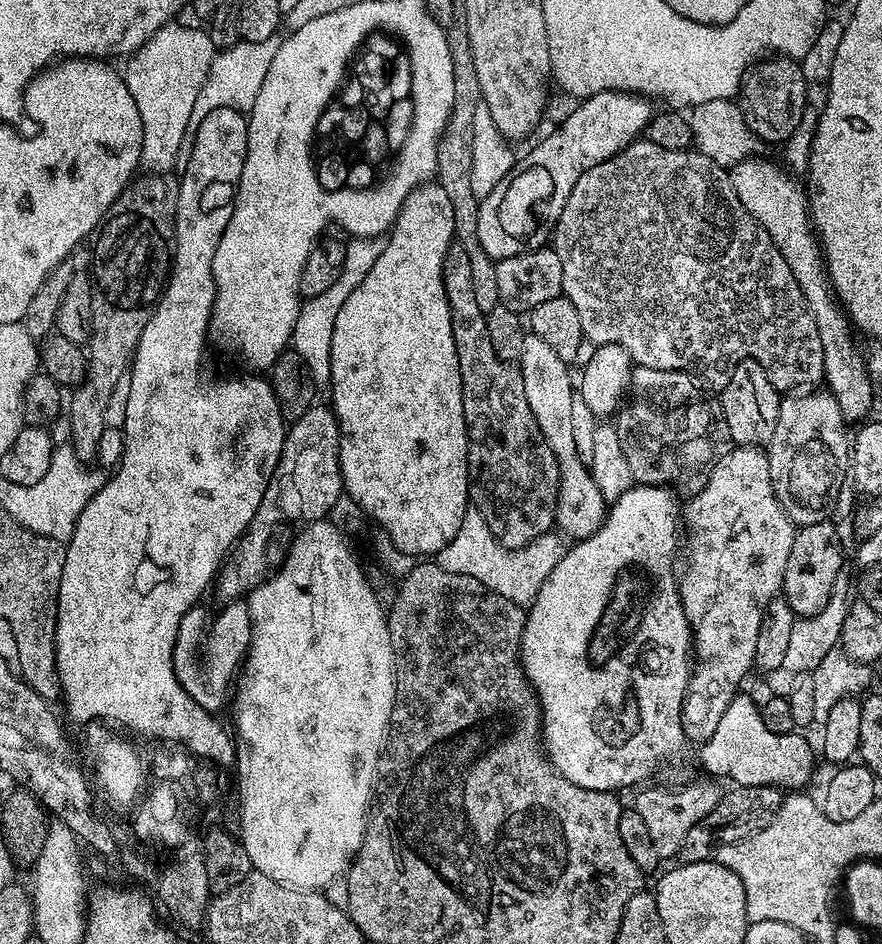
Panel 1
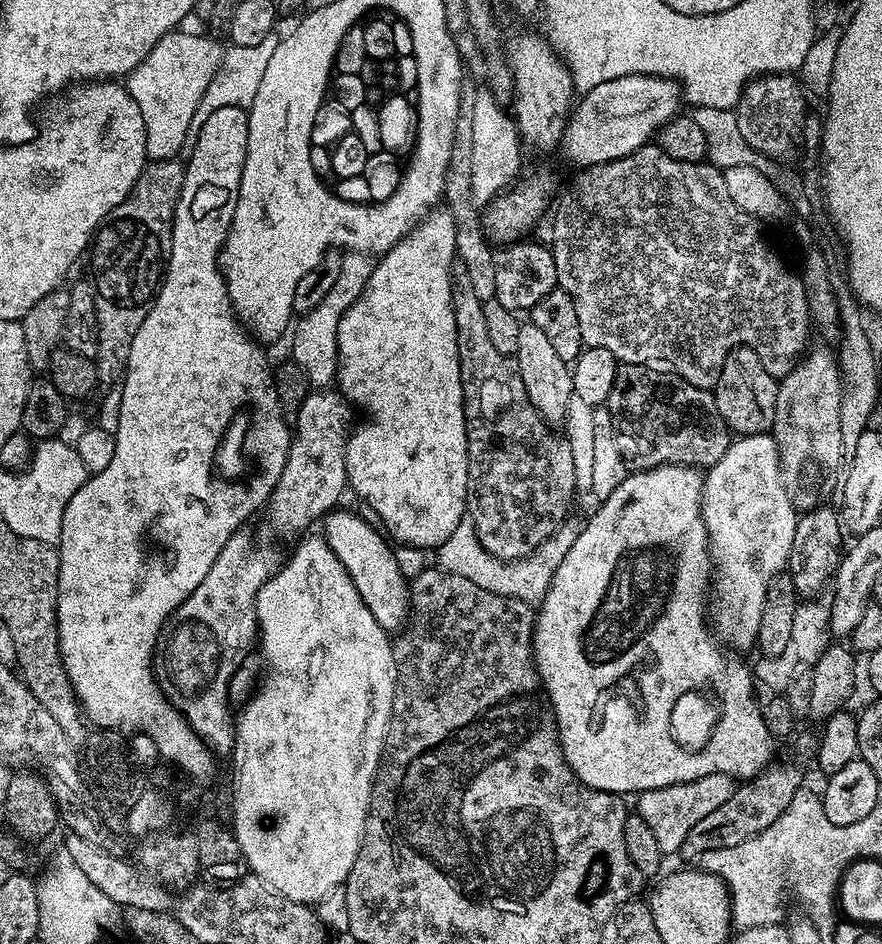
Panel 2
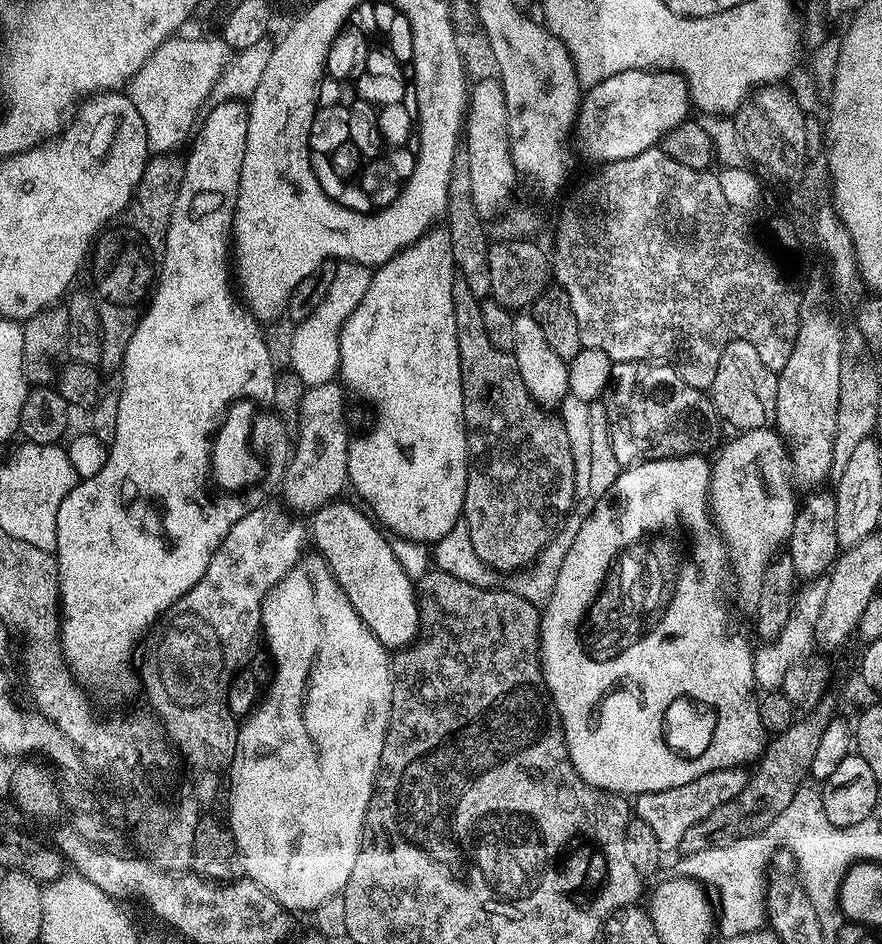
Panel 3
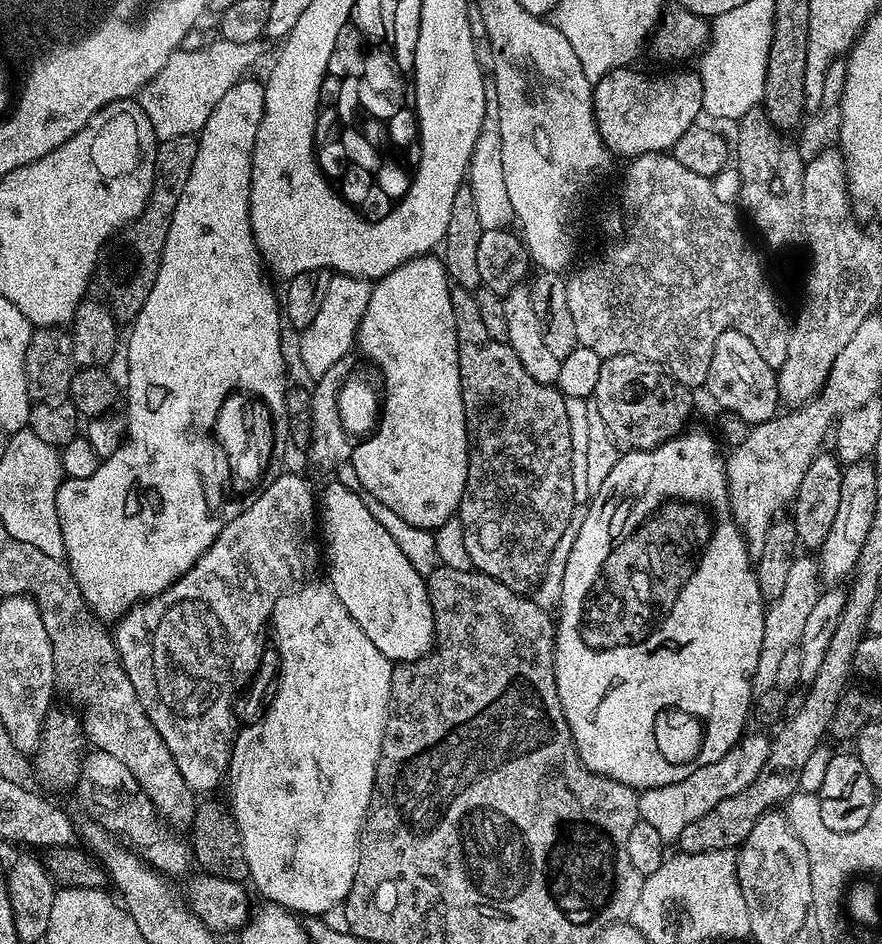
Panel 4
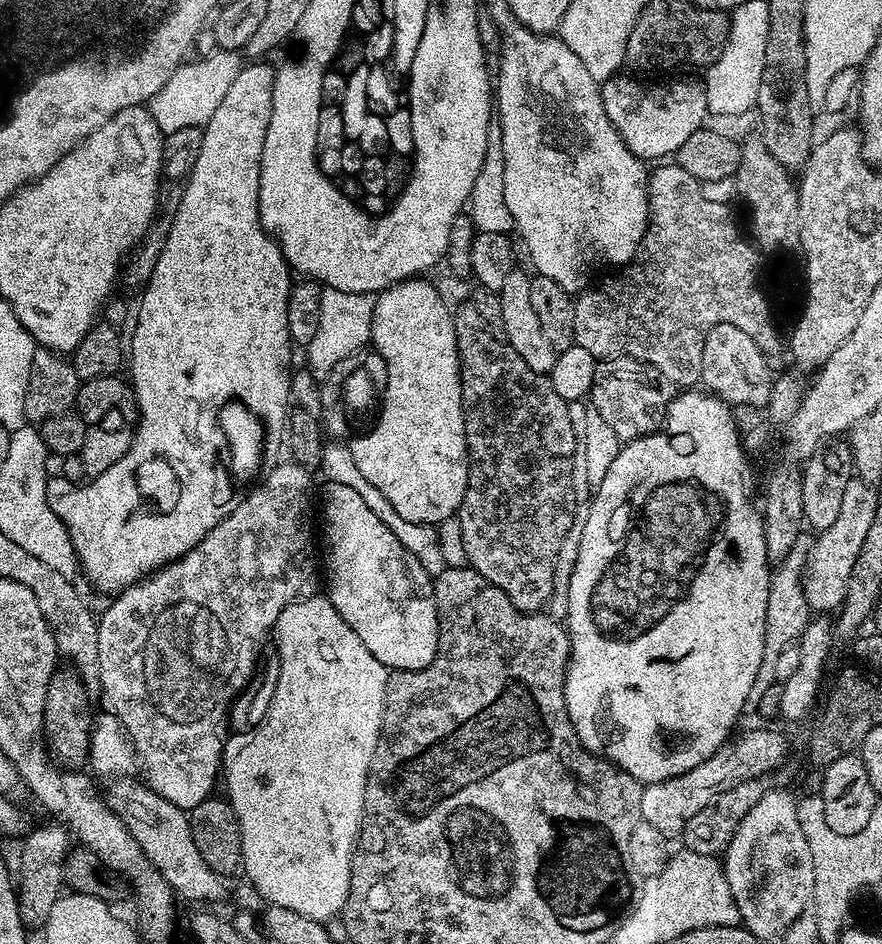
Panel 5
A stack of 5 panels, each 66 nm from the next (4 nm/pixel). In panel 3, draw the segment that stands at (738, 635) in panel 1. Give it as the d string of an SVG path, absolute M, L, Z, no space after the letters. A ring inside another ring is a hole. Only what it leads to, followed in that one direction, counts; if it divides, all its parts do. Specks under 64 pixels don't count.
M775 427L733 436L736 437L711 461L710 511L728 547L731 569L740 578L741 586L749 594L755 594L762 586L766 566L794 526L798 496L792 493L790 448Z

